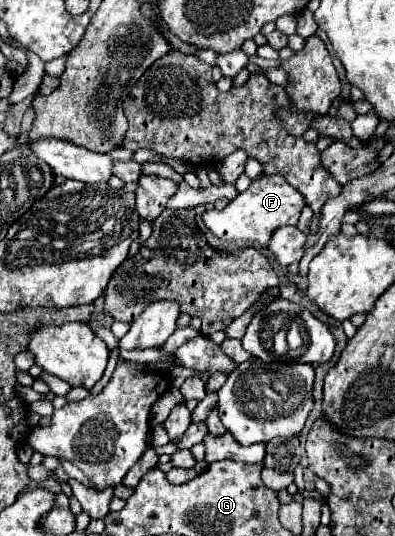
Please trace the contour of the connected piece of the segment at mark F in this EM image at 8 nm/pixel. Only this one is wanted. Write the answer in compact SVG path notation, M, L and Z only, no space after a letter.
M282 175L274 177L258 177L252 185L240 193L234 201L230 201L222 211L212 209L204 213L206 227L222 241L240 241L252 245L256 249L266 249L272 233L282 225L296 225L306 201L298 189L286 183Z

